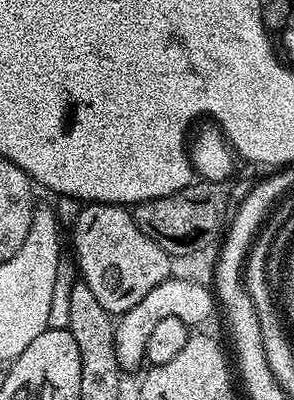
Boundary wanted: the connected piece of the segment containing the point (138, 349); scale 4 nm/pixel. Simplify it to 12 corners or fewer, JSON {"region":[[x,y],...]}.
{"region":[[169,278],[118,317],[120,369],[144,363],[153,326],[211,316],[212,289]]}

